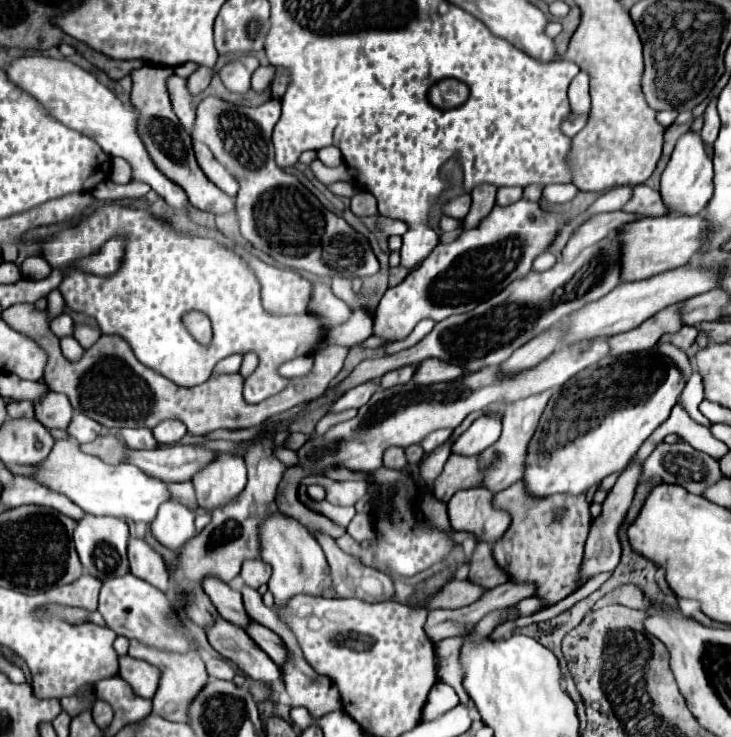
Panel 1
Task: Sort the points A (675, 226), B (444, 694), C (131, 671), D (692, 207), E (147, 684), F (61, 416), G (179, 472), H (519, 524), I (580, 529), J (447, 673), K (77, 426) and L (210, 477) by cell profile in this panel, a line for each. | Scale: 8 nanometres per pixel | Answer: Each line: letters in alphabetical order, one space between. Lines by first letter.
A
B
C E
D
F
G
H I
J
K
L

